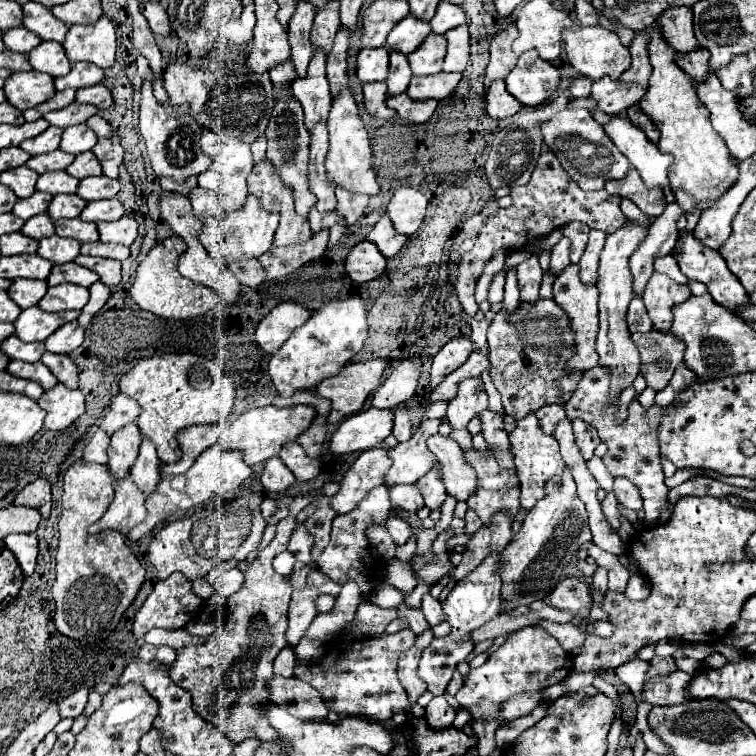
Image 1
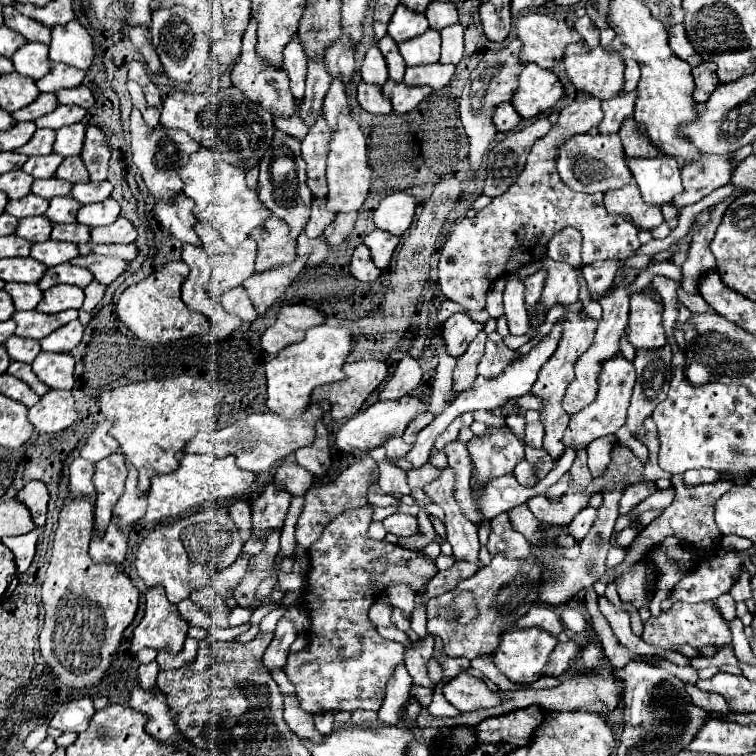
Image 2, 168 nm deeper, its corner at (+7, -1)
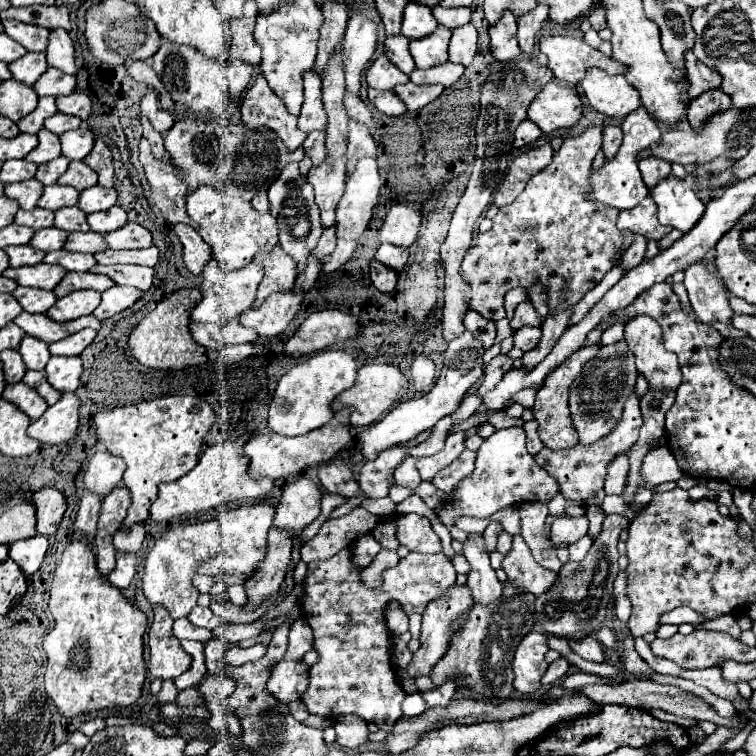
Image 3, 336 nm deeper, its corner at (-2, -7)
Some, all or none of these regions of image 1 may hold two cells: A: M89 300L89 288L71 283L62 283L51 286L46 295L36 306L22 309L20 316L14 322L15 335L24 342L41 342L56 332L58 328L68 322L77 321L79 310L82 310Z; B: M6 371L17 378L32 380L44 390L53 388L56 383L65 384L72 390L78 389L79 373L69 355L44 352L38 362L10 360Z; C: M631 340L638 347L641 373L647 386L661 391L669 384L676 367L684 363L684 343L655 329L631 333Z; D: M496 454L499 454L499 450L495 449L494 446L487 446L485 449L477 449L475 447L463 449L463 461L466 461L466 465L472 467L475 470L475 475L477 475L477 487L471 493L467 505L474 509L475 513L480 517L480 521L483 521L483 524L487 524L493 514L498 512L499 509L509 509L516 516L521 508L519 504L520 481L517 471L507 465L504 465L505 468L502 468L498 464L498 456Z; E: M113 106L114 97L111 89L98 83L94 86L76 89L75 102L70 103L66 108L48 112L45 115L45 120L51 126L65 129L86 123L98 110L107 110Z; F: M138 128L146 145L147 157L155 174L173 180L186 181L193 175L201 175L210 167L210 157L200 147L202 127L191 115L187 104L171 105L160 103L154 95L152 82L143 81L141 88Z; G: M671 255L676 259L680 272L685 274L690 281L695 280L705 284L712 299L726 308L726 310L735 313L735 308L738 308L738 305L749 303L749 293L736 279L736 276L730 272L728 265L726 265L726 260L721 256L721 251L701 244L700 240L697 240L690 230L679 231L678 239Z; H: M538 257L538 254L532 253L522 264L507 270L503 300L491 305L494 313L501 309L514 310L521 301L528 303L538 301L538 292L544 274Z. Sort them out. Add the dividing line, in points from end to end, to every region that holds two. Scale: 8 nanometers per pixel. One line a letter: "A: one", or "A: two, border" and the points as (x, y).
A: two, border (37, 305), (51, 312), (69, 309), (76, 309), (78, 311)
B: two, border (39, 361), (49, 369), (58, 382)
C: one
D: one
E: two, border (75, 101), (93, 103), (99, 109)
F: one
G: one
H: two, border (516, 268), (517, 288), (521, 300)

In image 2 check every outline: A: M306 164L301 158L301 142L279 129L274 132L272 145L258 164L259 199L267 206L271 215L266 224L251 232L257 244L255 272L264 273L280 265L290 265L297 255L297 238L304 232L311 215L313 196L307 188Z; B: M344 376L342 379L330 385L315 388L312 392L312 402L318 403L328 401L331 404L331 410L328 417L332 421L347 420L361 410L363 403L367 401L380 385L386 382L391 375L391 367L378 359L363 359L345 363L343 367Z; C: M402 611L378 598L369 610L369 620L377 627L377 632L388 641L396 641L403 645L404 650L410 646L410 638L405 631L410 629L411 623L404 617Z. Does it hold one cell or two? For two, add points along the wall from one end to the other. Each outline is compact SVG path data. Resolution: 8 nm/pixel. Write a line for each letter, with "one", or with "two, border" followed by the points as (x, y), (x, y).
A: two, border (271, 214), (287, 226), (288, 235), (295, 240)
B: one
C: two, border (394, 607), (391, 610), (390, 619), (404, 632)

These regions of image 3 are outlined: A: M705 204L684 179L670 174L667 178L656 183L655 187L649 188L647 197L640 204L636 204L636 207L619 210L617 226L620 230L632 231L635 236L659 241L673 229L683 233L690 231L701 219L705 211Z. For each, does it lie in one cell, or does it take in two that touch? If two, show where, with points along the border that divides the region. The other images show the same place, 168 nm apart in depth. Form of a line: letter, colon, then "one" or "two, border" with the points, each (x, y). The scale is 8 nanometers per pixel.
A: two, border (649, 193), (649, 196), (656, 205), (656, 218), (663, 225), (673, 228)

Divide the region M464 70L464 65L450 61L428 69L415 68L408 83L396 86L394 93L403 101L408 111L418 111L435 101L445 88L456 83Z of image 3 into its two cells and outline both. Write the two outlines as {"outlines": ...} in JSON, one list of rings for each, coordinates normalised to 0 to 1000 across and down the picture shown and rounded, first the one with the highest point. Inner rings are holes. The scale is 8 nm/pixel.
{"outlines":[[[[595,81],[578,89],[566,91],[552,91],[541,101],[541,107],[550,112],[575,112],[581,111],[587,116],[598,114],[614,98],[615,87]]],[[[540,107],[540,110],[524,114],[521,123],[533,134],[540,147],[548,148],[575,134],[587,119],[587,114],[581,111],[550,112]]]]}

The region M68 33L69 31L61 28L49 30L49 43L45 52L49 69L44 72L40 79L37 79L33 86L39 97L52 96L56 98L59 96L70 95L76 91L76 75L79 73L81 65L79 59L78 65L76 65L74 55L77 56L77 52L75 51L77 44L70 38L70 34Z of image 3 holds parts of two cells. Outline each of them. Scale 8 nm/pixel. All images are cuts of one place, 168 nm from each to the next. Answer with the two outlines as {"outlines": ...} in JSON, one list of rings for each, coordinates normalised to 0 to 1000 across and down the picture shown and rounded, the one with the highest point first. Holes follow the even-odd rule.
{"outlines":[[[[81,37],[65,40],[65,57],[60,73],[65,89],[101,101],[107,86],[104,78],[101,86],[98,73],[102,74],[99,67],[102,58],[90,44],[91,41]]],[[[65,89],[53,104],[49,104],[44,116],[52,128],[69,127],[74,130],[98,123],[102,116],[101,106],[98,99]]]]}

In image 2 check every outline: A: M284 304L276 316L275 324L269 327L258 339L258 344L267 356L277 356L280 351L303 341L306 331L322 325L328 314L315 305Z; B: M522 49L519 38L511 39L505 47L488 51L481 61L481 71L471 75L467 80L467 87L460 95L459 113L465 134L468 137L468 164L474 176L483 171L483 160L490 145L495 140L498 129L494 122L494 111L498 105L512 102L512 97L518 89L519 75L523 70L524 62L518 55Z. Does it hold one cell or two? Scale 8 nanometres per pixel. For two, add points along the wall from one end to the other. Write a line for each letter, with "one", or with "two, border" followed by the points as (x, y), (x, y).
A: one
B: one

